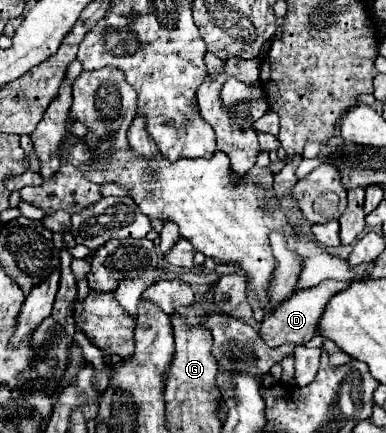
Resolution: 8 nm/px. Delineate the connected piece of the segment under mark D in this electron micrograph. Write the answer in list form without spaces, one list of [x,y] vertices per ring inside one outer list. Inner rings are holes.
[[[325,280],[309,290],[299,290],[297,294],[293,294],[289,299],[285,300],[275,308],[271,314],[265,314],[263,324],[261,324],[261,336],[269,346],[281,346],[287,342],[293,344],[305,344],[307,340],[311,340],[317,334],[317,324],[321,320],[321,314],[325,310],[325,306],[329,304],[329,300],[343,288],[347,288],[349,282],[337,282],[337,280]]]

